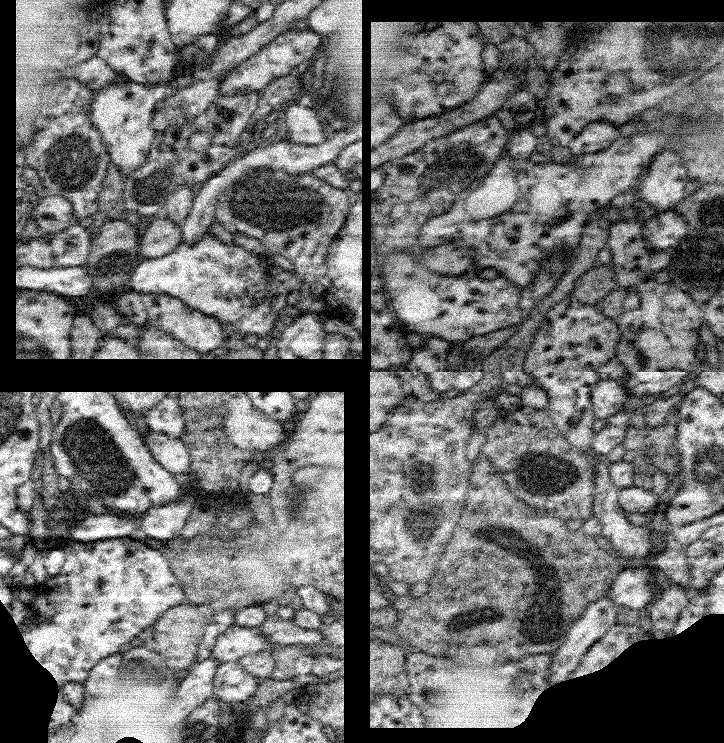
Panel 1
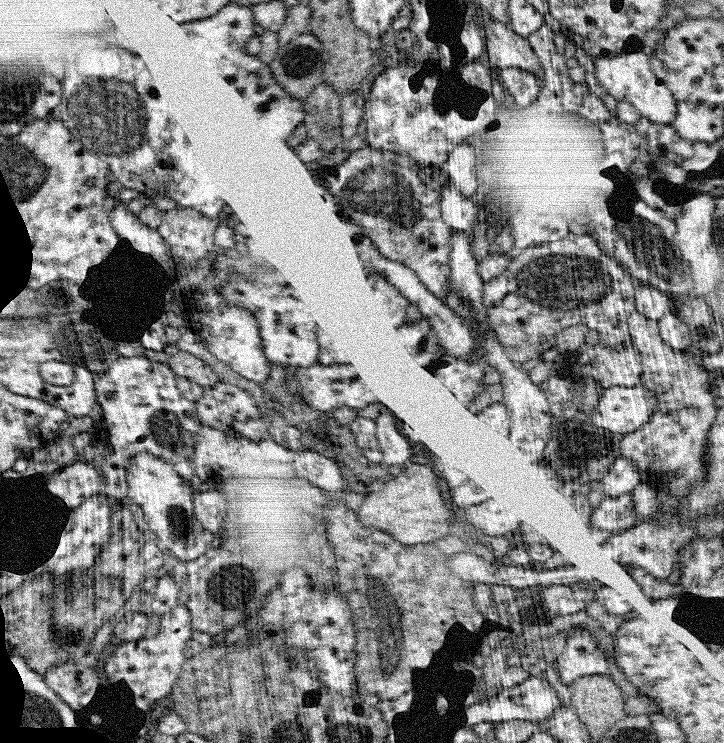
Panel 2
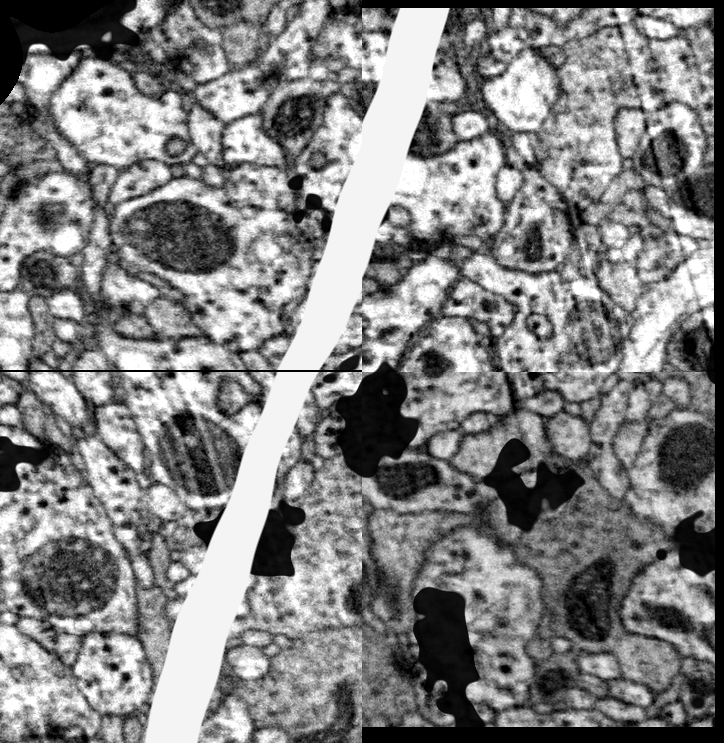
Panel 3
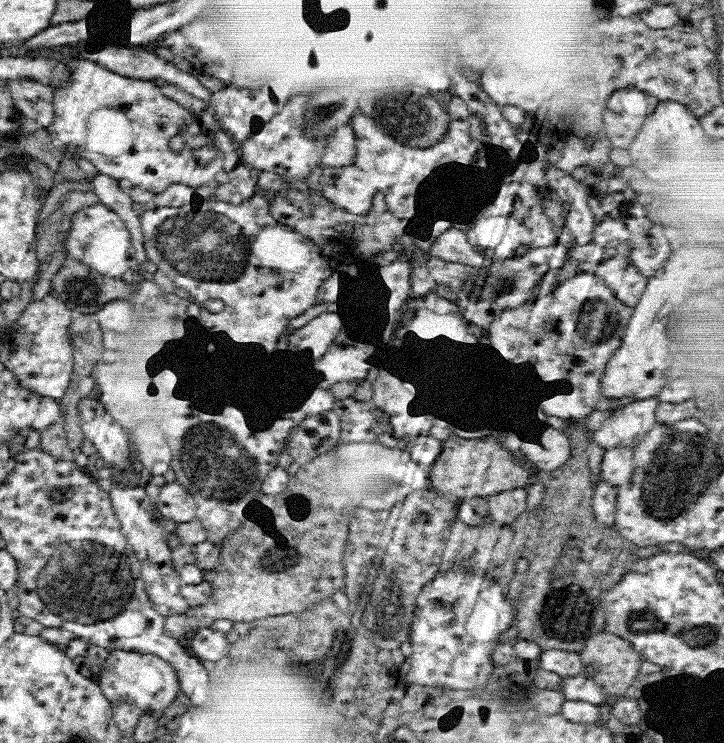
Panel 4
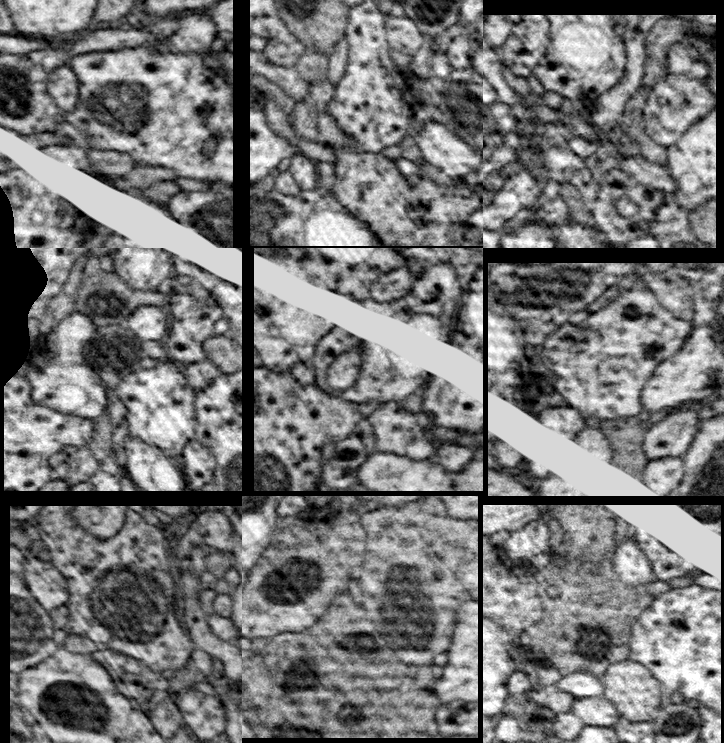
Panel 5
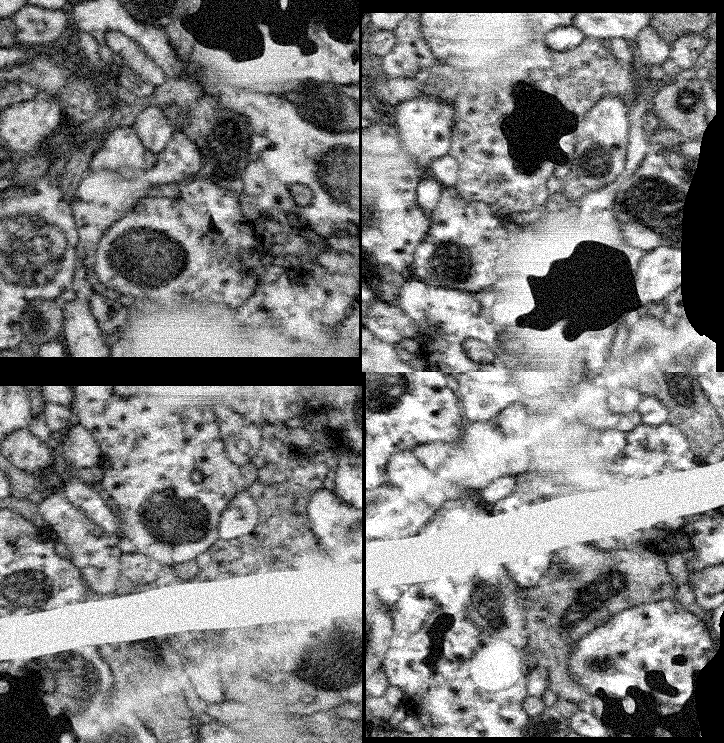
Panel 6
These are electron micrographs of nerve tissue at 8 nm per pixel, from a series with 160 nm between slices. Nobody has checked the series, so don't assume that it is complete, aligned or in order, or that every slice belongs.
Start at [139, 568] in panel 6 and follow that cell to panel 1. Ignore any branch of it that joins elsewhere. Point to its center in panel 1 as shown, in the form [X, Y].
[607, 398]

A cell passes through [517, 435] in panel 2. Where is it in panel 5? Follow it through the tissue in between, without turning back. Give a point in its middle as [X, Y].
[560, 425]

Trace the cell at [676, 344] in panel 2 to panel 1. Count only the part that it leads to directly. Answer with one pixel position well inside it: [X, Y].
[162, 235]

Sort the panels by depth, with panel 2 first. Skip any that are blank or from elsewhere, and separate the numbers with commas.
2, 1, 5, 4, 3, 6

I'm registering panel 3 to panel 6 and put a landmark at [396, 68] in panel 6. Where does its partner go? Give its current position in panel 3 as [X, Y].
[492, 55]

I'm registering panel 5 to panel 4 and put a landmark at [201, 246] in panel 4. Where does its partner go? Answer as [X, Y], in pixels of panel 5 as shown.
[260, 235]

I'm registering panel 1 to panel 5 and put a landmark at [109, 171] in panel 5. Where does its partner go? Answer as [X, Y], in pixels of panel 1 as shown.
[695, 112]

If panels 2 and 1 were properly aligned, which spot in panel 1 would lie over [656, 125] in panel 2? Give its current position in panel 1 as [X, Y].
[178, 42]

